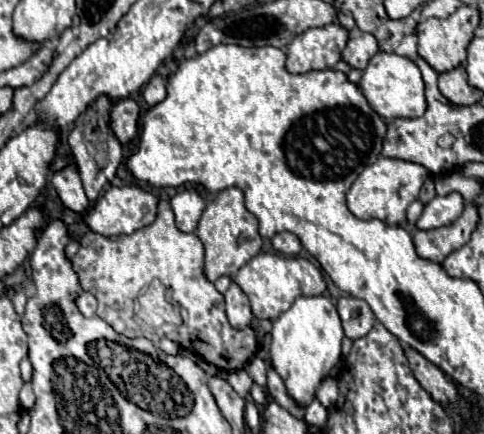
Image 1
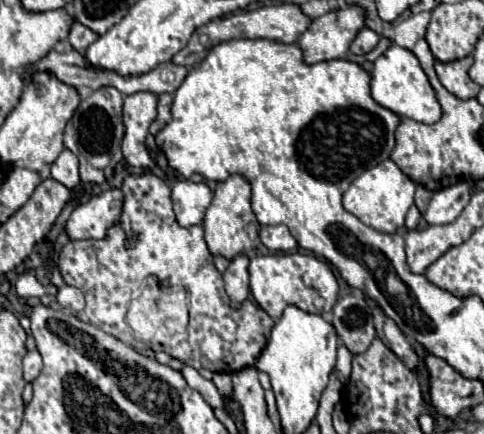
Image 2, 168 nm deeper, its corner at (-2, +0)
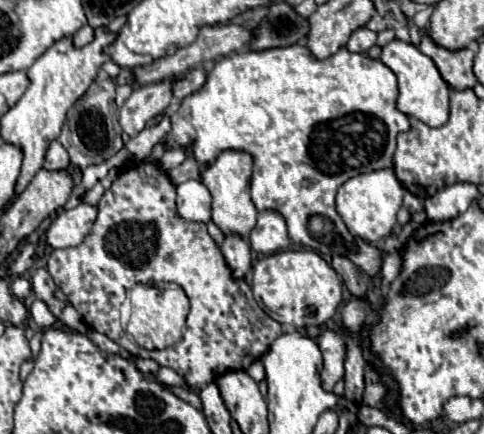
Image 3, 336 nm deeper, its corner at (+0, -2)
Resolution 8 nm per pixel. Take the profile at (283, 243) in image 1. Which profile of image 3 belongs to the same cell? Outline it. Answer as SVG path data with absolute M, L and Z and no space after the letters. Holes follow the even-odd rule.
M260 211L256 227L250 231L250 245L254 251L270 255L290 247L286 221L278 211Z

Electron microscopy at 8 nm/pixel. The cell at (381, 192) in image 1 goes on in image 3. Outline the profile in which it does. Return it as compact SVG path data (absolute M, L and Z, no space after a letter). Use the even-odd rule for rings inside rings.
M380 169L380 171L372 171L372 173L362 173L362 175L348 179L338 189L336 211L354 237L376 243L378 239L384 239L392 233L392 227L396 225L396 213L402 207L402 195L404 195L404 187L396 179L394 169Z

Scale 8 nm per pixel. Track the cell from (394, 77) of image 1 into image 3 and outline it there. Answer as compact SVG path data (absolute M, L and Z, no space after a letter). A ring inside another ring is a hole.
M394 39L382 47L380 61L384 65L388 65L394 71L394 75L398 77L398 91L400 91L398 109L402 113L416 117L430 127L440 127L448 121L448 117L450 117L450 105L448 105L450 85L442 79L438 67L434 65L434 61L430 57L426 57L422 51L418 51L418 47L414 47L412 43Z

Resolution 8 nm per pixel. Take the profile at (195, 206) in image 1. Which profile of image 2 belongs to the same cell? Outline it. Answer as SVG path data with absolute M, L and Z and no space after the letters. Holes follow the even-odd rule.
M176 181L172 185L174 213L176 213L178 225L182 227L200 225L210 201L212 201L212 191L206 183Z

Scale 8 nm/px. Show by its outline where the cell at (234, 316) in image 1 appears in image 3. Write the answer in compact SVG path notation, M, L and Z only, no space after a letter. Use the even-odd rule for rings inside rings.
M224 235L222 243L222 255L230 269L234 271L234 277L244 277L252 263L250 263L250 243L242 239L240 235Z

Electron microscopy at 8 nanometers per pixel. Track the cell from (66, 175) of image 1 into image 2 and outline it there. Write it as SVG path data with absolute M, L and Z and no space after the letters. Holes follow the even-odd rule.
M64 149L58 159L52 165L52 177L62 183L68 189L76 189L80 185L80 173L78 173L78 157Z

